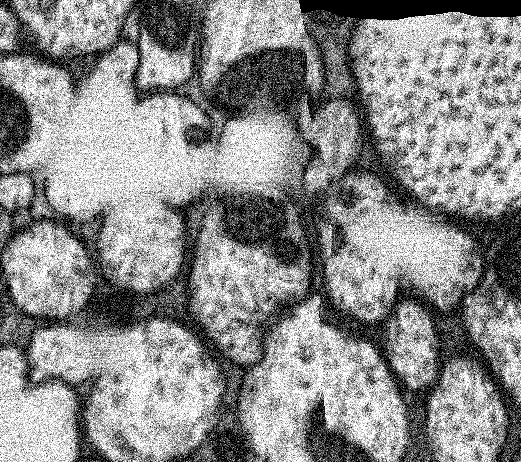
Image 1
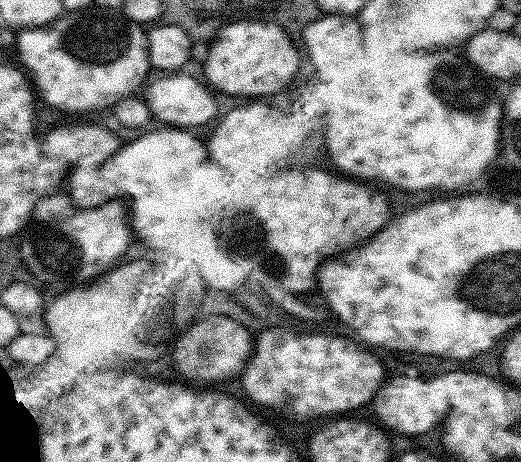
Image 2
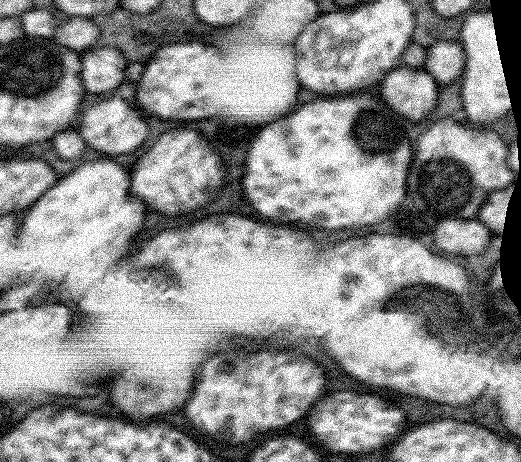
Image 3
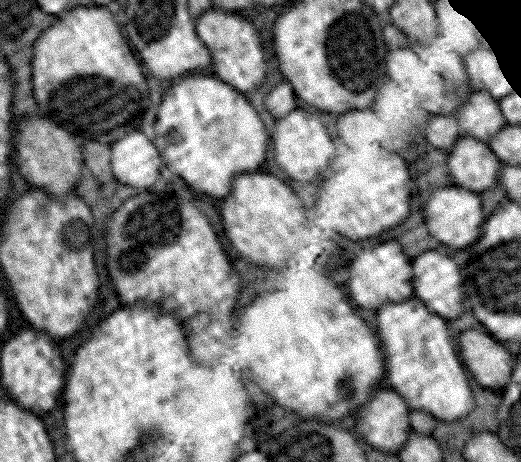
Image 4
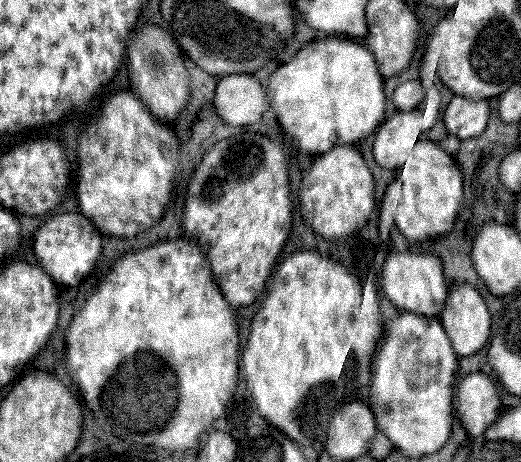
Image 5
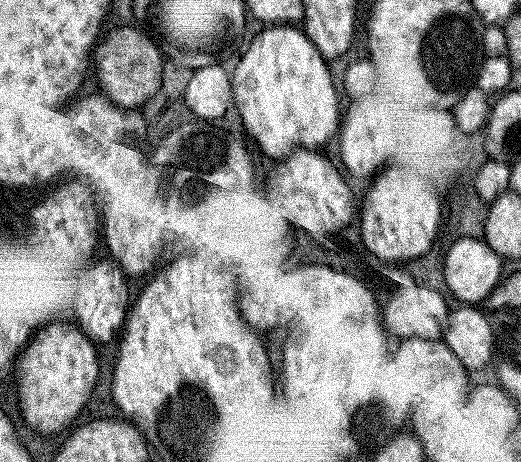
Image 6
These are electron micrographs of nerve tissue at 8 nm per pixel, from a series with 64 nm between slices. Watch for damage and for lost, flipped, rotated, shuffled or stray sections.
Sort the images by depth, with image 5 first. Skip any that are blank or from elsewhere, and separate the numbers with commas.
5, 2, 3, 6, 4, 1

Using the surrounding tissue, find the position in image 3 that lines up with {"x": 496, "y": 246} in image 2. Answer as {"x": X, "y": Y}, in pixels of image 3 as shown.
{"x": 412, "y": 275}

